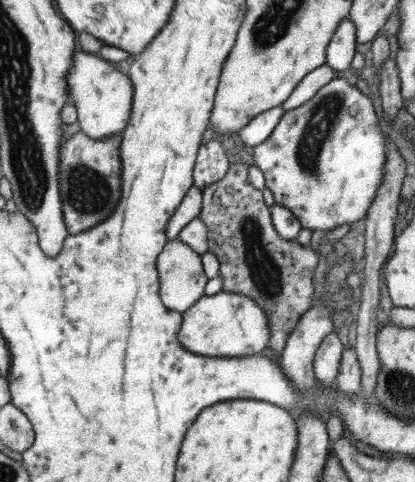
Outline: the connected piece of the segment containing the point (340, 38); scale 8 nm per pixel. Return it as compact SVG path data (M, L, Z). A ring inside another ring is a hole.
M348 16L344 17L327 44L324 65L337 72L350 71L350 74L355 76L357 71L351 69L349 63L355 53L354 35L354 25L348 20Z

